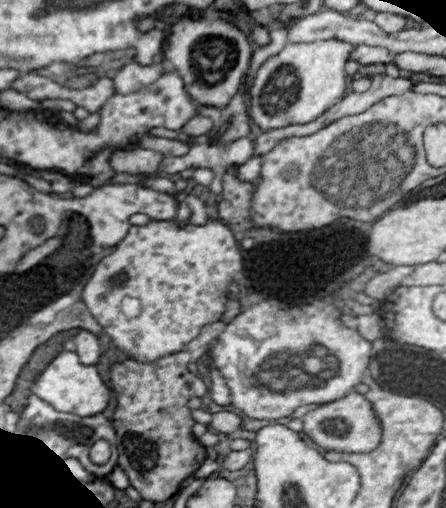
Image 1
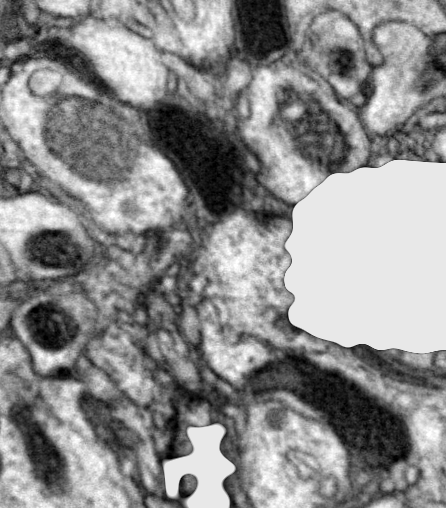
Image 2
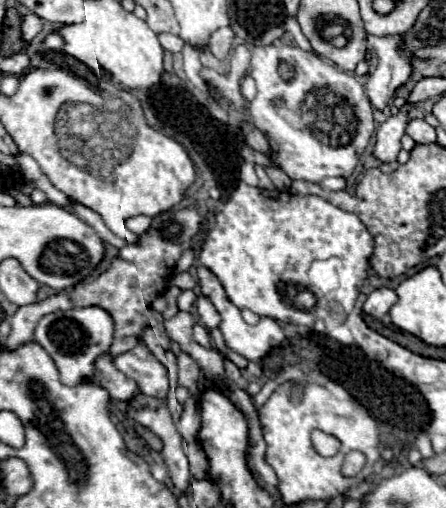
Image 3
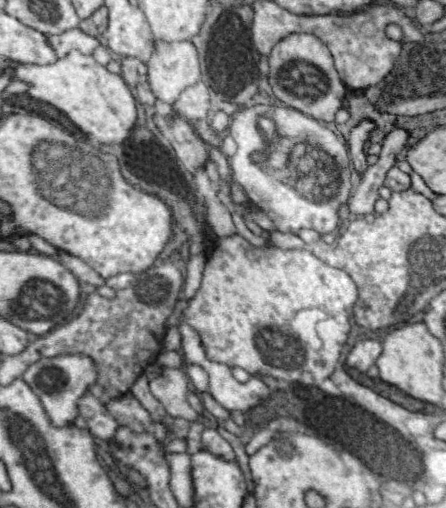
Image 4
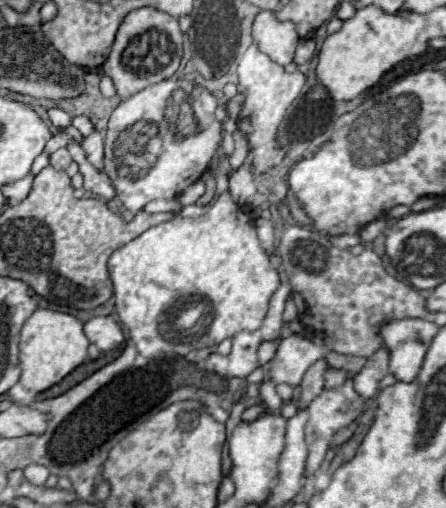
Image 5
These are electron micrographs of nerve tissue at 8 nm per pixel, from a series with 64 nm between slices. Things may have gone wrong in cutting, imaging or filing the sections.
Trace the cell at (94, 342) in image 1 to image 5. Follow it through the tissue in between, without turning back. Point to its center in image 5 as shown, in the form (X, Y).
(106, 335)

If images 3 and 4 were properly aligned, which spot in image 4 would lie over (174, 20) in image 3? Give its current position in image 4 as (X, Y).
(154, 77)

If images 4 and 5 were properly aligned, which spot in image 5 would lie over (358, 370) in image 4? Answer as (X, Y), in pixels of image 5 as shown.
(104, 346)

